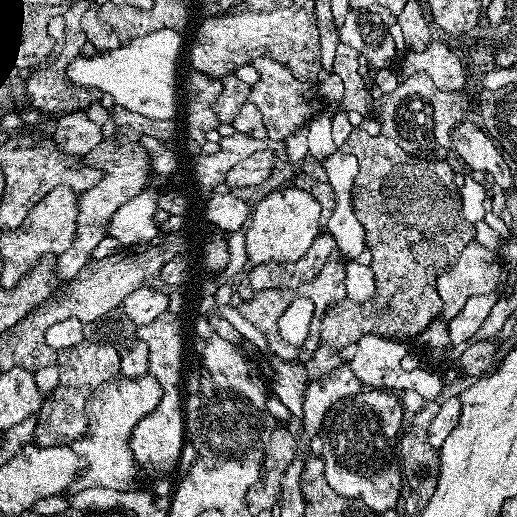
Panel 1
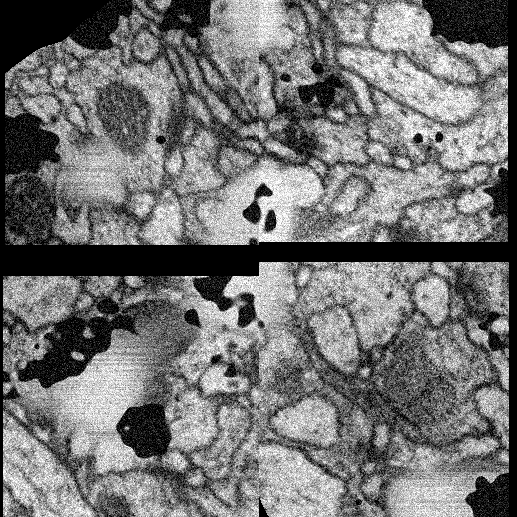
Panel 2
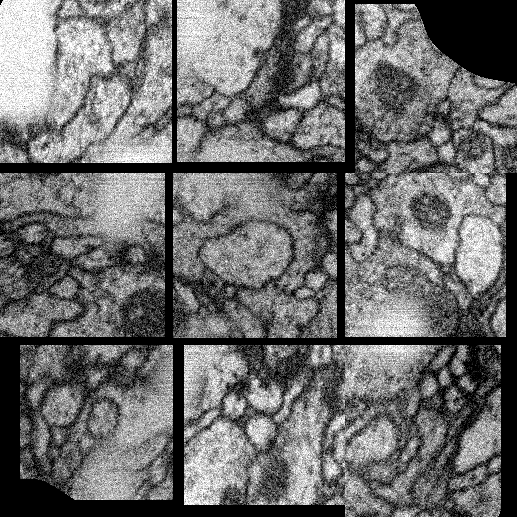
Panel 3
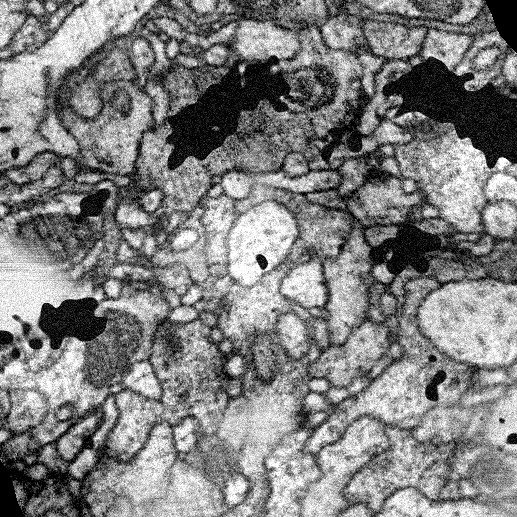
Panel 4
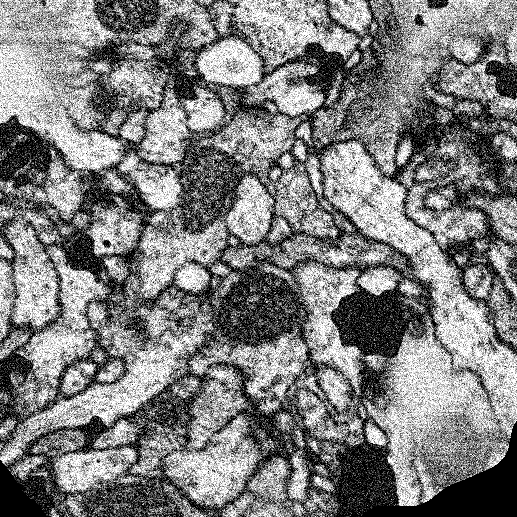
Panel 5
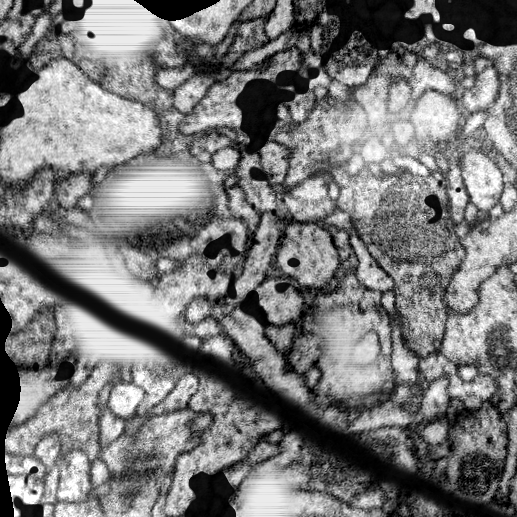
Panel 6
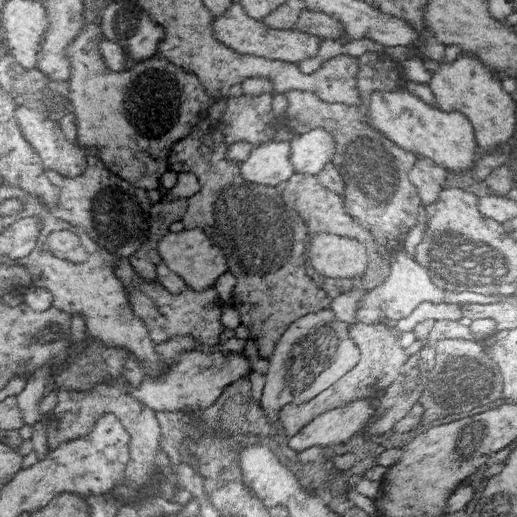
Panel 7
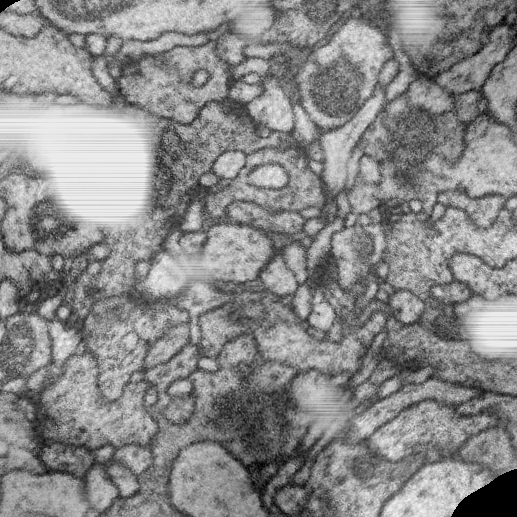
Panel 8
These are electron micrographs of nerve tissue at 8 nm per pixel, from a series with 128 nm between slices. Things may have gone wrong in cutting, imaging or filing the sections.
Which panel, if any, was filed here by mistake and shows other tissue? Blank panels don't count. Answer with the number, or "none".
none

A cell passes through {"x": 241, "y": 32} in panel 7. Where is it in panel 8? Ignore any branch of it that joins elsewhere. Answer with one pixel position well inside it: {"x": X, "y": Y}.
{"x": 438, "y": 429}

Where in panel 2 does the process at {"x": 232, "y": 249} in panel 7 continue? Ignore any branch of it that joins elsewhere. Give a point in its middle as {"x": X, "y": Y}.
{"x": 484, "y": 280}

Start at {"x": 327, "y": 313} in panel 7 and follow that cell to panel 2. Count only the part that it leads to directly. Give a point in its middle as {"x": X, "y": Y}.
{"x": 430, "y": 296}

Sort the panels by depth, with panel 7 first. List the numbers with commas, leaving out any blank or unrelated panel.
7, 5, 2, 3, 4, 1, 8, 6

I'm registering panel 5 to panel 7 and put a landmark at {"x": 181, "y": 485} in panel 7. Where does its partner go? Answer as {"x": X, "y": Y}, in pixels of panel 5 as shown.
{"x": 435, "y": 116}

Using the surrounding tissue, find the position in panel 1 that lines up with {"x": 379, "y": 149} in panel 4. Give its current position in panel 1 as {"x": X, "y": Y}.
{"x": 332, "y": 89}

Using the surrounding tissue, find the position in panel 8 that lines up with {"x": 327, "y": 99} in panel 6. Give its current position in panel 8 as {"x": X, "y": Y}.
{"x": 76, "y": 342}

